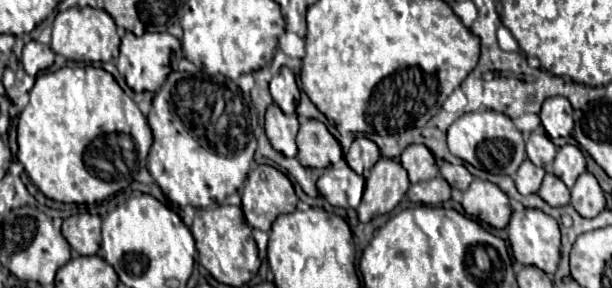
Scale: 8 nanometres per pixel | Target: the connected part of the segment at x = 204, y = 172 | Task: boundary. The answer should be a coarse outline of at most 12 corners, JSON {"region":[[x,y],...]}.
{"region":[[151,104],[148,171],[180,207],[222,205],[246,181],[257,141],[205,149],[171,108]]}

